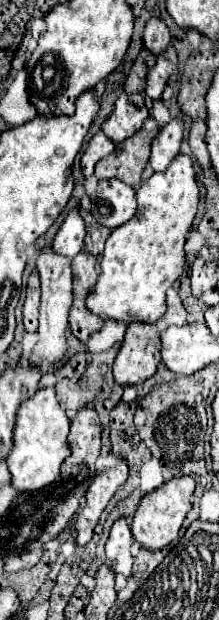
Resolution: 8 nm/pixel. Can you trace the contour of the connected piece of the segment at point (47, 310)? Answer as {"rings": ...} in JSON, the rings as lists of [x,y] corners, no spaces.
{"rings":[[[52,245],[42,247],[38,253],[36,269],[42,281],[42,305],[40,305],[40,327],[38,327],[38,343],[30,355],[30,365],[40,365],[48,369],[56,361],[60,361],[66,353],[66,329],[68,329],[68,313],[72,307],[72,263],[64,255],[56,255]]]}

